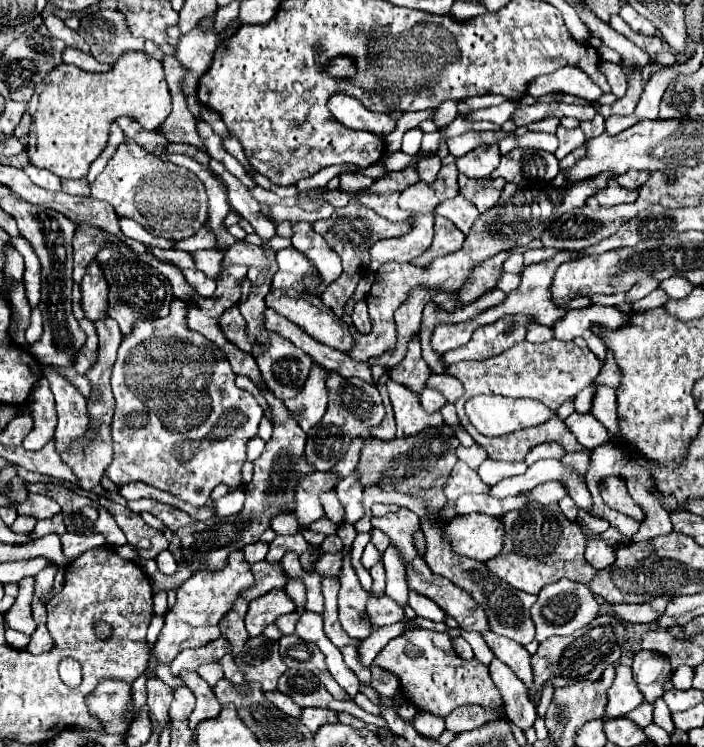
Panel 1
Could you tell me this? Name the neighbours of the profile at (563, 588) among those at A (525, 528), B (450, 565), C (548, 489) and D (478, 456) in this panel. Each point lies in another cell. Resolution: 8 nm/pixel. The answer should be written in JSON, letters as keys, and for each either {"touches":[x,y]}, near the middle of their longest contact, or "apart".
{"A":{"touches":[561,579]},"B":{"touches":[531,616]},"C":"apart","D":"apart"}

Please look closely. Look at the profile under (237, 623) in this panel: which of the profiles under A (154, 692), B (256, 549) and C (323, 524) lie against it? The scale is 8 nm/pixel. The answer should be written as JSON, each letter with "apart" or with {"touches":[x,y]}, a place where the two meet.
{"A":"apart","B":"apart","C":"apart"}

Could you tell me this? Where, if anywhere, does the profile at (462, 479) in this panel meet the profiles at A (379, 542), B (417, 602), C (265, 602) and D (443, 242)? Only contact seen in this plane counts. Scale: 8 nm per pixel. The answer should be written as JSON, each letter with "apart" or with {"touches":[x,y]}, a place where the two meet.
{"A":"apart","B":"apart","C":"apart","D":"apart"}

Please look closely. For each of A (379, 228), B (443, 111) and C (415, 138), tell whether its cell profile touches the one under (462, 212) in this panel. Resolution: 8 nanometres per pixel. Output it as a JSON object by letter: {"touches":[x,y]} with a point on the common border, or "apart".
{"A":"apart","B":"apart","C":"apart"}

